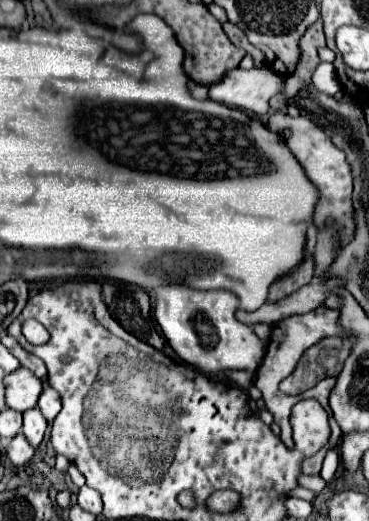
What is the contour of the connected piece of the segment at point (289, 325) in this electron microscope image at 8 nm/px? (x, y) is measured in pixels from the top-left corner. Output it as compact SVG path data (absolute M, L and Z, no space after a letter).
M317 307L309 313L303 313L303 315L291 315L279 323L273 325L273 333L271 333L271 341L267 345L267 353L265 353L265 359L263 363L259 365L257 369L257 375L255 375L255 387L263 393L263 401L265 401L265 407L273 413L275 417L275 423L281 427L281 441L289 445L289 413L291 413L291 407L301 401L301 399L317 399L323 409L329 409L329 393L335 385L335 379L325 379L325 381L319 381L313 389L307 389L303 395L297 395L297 397L291 397L291 395L285 395L279 391L279 381L283 381L287 375L293 373L293 369L297 367L297 361L299 357L303 355L305 349L309 349L311 345L315 345L317 341L321 341L323 337L331 337L331 335L339 335L339 337L345 337L345 331L337 325L337 317L339 317L339 311L335 309L327 309L327 307Z

